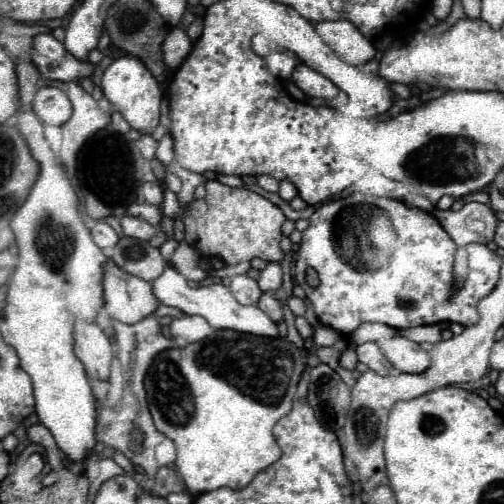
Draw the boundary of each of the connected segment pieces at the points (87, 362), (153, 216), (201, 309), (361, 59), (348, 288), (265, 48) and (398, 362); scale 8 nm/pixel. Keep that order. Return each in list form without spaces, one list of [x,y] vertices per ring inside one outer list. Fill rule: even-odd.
[[[76,321],[74,327],[74,353],[82,361],[88,379],[106,381],[112,365],[112,345],[104,331],[94,323]]]
[[[132,203],[130,209],[128,209],[128,213],[134,215],[134,217],[142,217],[144,221],[150,221],[154,227],[158,227],[158,225],[162,223],[162,211],[160,211],[160,207],[156,207],[156,205]]]
[[[166,267],[166,271],[152,281],[152,291],[156,295],[156,299],[162,305],[168,307],[176,307],[186,315],[200,315],[204,317],[214,329],[234,329],[240,333],[250,333],[250,335],[260,335],[260,337],[280,337],[276,323],[266,317],[266,313],[262,313],[258,307],[246,307],[240,305],[234,295],[230,293],[230,289],[222,283],[210,283],[210,285],[190,285],[176,269]]]
[[[322,21],[316,25],[316,33],[340,59],[352,65],[368,63],[376,55],[372,41],[362,37],[350,21]]]
[[[354,193],[336,201],[328,201],[314,211],[310,217],[310,227],[302,233],[298,261],[296,261],[296,281],[306,291],[316,317],[322,325],[348,337],[362,323],[384,323],[394,329],[408,329],[420,325],[436,323],[478,323],[478,301],[490,295],[500,277],[502,257],[486,245],[468,245],[468,275],[462,287],[452,283],[452,263],[456,255],[456,245],[450,241],[448,233],[438,225],[438,219],[422,209],[408,207],[402,201],[372,197]],[[314,269],[318,273],[318,285],[312,287],[306,281],[306,271]]]
[[[256,35],[256,37],[252,39],[252,49],[254,49],[254,53],[258,53],[260,57],[266,57],[266,53],[270,53],[270,51],[272,51],[272,49],[270,49],[268,39],[266,39],[266,37],[262,37],[262,35]]]
[[[392,337],[378,341],[384,355],[400,373],[424,373],[430,367],[430,355],[406,337]]]

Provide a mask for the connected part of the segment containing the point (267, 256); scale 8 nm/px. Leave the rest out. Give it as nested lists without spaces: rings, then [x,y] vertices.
[[[206,181],[204,187],[206,187],[206,203],[210,207],[206,213],[206,231],[214,235],[216,241],[232,249],[240,261],[260,257],[266,263],[272,261],[280,263],[284,259],[284,253],[280,248],[282,239],[280,227],[286,221],[286,217],[274,203],[248,189],[226,187],[220,181]]]

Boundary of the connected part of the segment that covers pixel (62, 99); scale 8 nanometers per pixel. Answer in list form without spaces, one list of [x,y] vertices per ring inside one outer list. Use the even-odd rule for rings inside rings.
[[[42,87],[32,101],[34,113],[48,125],[62,125],[72,115],[72,103],[58,87]]]

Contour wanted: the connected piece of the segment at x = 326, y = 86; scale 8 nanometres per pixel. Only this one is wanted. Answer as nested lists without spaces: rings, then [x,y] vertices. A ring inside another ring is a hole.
[[[300,63],[294,73],[292,73],[292,81],[308,95],[308,97],[320,97],[320,99],[334,99],[338,95],[338,87],[326,79],[324,75],[320,75],[318,71],[306,67],[304,63]]]

